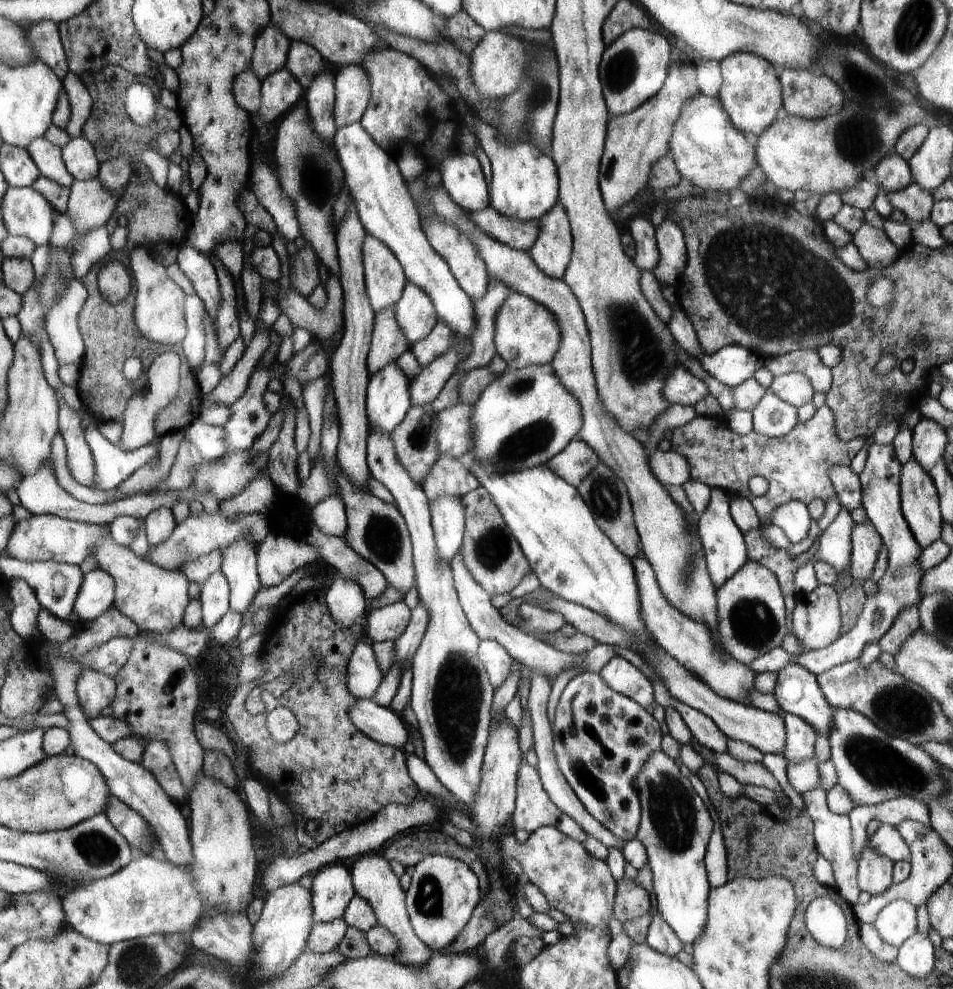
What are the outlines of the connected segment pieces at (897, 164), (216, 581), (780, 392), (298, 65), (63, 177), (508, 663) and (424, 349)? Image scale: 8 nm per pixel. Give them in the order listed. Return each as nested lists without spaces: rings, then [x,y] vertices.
[[[892,154],[888,158],[882,158],[875,168],[876,178],[884,190],[888,192],[898,192],[902,188],[906,188],[912,180],[908,161],[901,158],[898,154]]]
[[[221,571],[211,573],[199,594],[203,625],[214,628],[229,610],[229,585]]]
[[[797,371],[773,376],[769,390],[796,409],[812,402],[815,394],[808,378]]]
[[[292,41],[285,68],[294,76],[304,92],[314,80],[314,76],[318,74],[318,70],[326,68],[325,64],[325,60],[316,48],[304,42]]]
[[[38,138],[28,149],[43,176],[53,180],[64,188],[72,186],[74,178],[62,161],[62,148],[52,144],[48,138]]]
[[[480,639],[476,658],[484,666],[491,686],[493,688],[502,686],[502,682],[508,678],[508,674],[512,670],[512,656],[508,654],[507,650],[504,650],[504,647],[494,640]]]
[[[439,322],[427,338],[410,346],[410,352],[416,358],[418,366],[422,368],[431,364],[436,358],[444,356],[456,342],[458,338],[455,334],[446,328],[444,322]]]

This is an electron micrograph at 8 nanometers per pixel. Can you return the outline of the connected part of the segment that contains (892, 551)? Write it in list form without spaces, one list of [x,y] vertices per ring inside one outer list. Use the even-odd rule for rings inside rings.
[[[875,441],[868,444],[867,460],[864,471],[859,475],[862,490],[862,508],[867,512],[869,522],[876,528],[876,532],[883,540],[888,552],[888,566],[884,576],[878,580],[878,592],[866,596],[866,602],[858,617],[856,626],[838,638],[832,645],[817,650],[808,650],[794,655],[786,652],[784,648],[777,647],[768,654],[762,654],[754,662],[746,665],[754,674],[778,673],[788,664],[798,664],[806,668],[810,674],[818,676],[824,670],[857,660],[864,650],[864,646],[878,643],[888,630],[892,629],[899,615],[910,606],[919,605],[924,572],[918,568],[918,556],[922,552],[914,532],[908,525],[907,519],[902,516],[900,503],[900,462],[894,454],[892,444],[879,444]]]

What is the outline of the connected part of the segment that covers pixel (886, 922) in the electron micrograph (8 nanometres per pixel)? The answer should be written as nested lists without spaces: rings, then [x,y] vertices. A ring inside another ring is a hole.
[[[894,900],[882,908],[872,926],[884,942],[899,948],[917,932],[916,918],[917,908],[908,900]]]

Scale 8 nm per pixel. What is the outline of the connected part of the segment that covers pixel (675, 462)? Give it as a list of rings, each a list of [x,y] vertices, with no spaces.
[[[658,448],[652,450],[650,466],[656,479],[668,486],[682,487],[684,482],[691,480],[686,458],[674,450],[668,452],[662,452]]]

